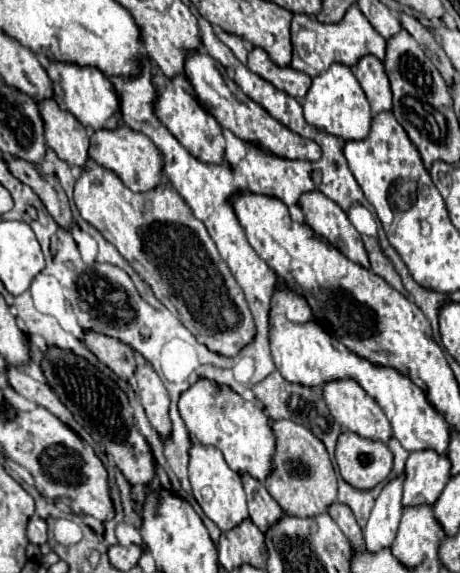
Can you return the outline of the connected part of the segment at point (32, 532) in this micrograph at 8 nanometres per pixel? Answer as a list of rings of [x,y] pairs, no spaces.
[[[32,516],[28,522],[28,540],[32,544],[44,544],[46,542],[46,522],[40,516]]]

